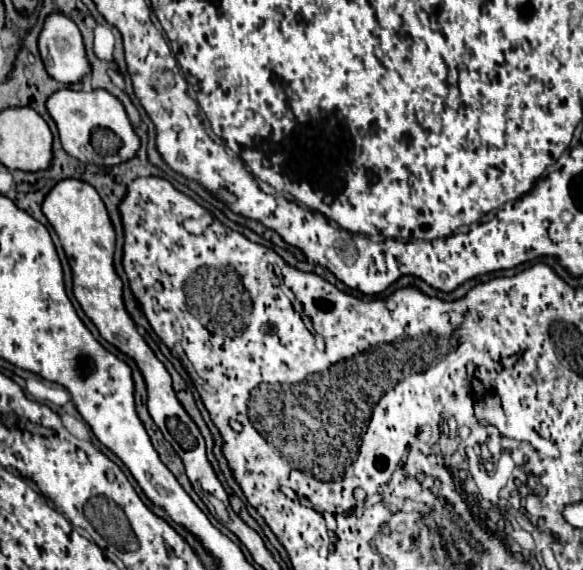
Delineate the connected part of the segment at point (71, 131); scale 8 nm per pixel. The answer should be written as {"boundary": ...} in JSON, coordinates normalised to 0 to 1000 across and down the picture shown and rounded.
{"boundary":[[[101,158],[81,175],[81,193],[98,214],[111,267],[146,288],[197,291],[232,277],[235,263],[242,260],[242,246],[225,221],[214,186],[180,158]]]}

